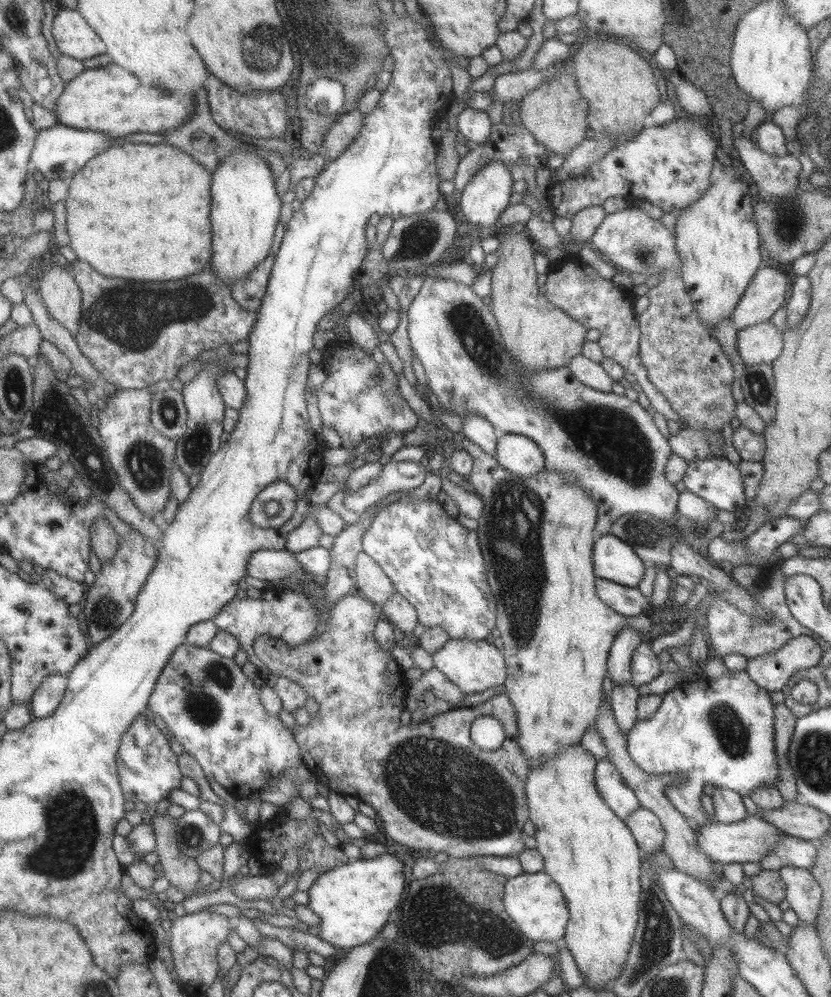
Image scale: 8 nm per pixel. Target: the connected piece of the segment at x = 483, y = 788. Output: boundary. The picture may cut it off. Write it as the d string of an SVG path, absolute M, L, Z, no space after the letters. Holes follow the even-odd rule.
M350 592L327 610L329 630L311 640L298 646L288 646L269 635L254 640L253 654L264 666L273 674L296 682L319 705L317 714L304 728L295 724L292 730L303 767L314 781L323 783L331 792L369 804L386 835L410 850L444 853L457 859L517 857L524 850L522 826L528 819L524 785L529 765L517 745L517 717L511 701L505 693L495 694L475 708L457 706L427 721L401 725L399 717L405 710L407 696L404 670L390 653L377 646L372 636L381 610L379 605ZM479 716L491 716L502 725L505 740L498 750L485 751L471 741L468 728Z

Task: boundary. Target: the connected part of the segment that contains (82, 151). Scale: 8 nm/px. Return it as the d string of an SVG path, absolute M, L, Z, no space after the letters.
M58 123L49 128L37 129L30 154L30 167L39 170L47 180L64 179L68 181L82 166L85 166L88 160L111 146L109 140L112 138L115 139L102 132L69 128Z

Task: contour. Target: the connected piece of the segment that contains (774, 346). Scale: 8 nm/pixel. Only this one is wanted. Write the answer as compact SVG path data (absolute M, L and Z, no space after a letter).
M769 321L744 326L736 330L736 343L743 366L771 364L783 346L782 330Z

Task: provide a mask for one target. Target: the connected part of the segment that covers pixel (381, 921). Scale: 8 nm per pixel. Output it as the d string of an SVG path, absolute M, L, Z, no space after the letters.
M387 852L377 858L348 860L341 866L319 873L307 890L308 901L306 904L311 912L319 917L318 937L331 946L341 949L369 942L374 936L379 935L379 931L391 918L389 914L395 910L395 906L401 900L403 886L405 886L403 865L400 861L395 860L395 856L387 854Z

